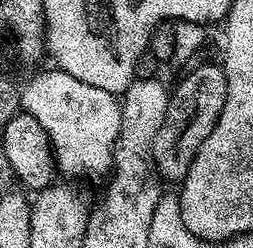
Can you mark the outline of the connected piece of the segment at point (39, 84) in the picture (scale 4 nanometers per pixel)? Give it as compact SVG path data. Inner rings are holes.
M60 69L41 71L26 87L20 88L24 114L35 117L47 133L53 148L56 170L65 175L93 175L112 168L115 137L119 137L121 105L107 89L95 89L79 77Z

